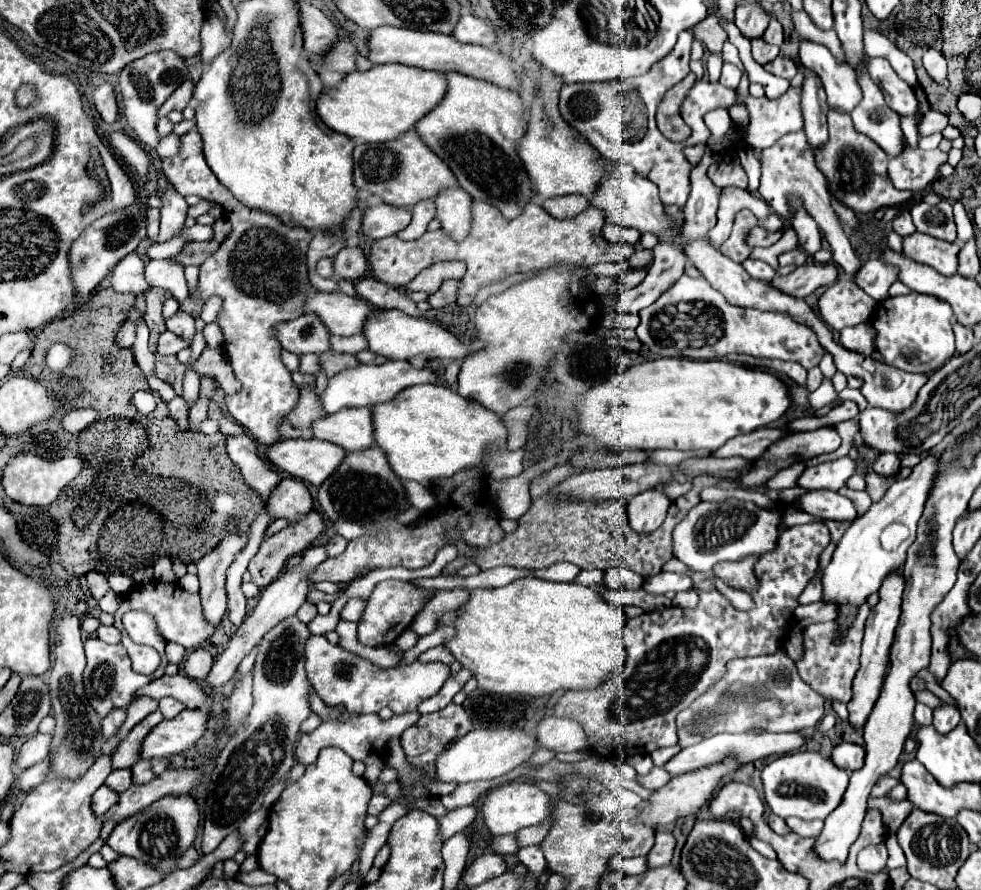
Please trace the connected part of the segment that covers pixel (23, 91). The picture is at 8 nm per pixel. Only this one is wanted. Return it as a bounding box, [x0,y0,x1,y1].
[17,84,35,108]

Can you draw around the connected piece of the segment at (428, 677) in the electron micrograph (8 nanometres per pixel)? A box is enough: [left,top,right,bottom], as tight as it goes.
[305,634,449,714]

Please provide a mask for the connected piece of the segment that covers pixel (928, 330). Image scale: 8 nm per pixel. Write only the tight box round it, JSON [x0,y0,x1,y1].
[873,292,955,374]

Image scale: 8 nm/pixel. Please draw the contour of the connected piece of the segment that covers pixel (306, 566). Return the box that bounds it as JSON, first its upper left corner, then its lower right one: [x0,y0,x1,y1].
[205,546,327,688]

